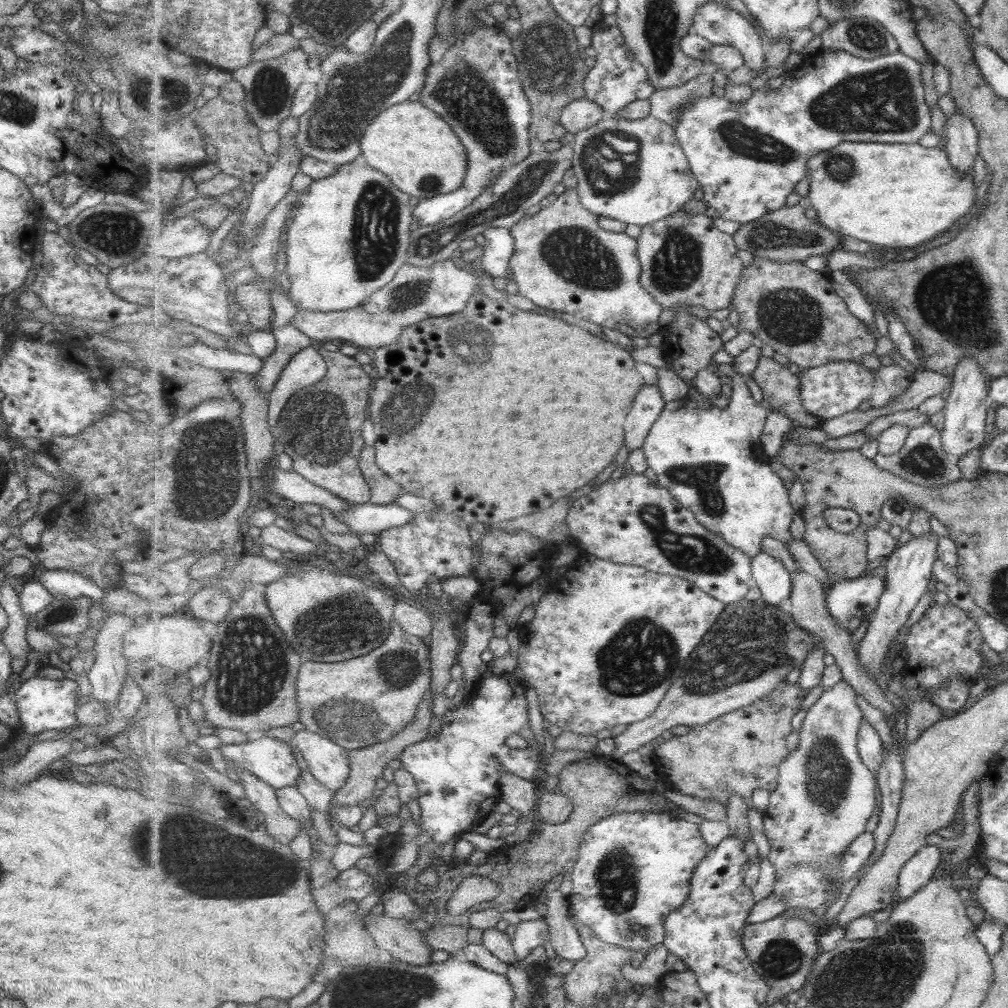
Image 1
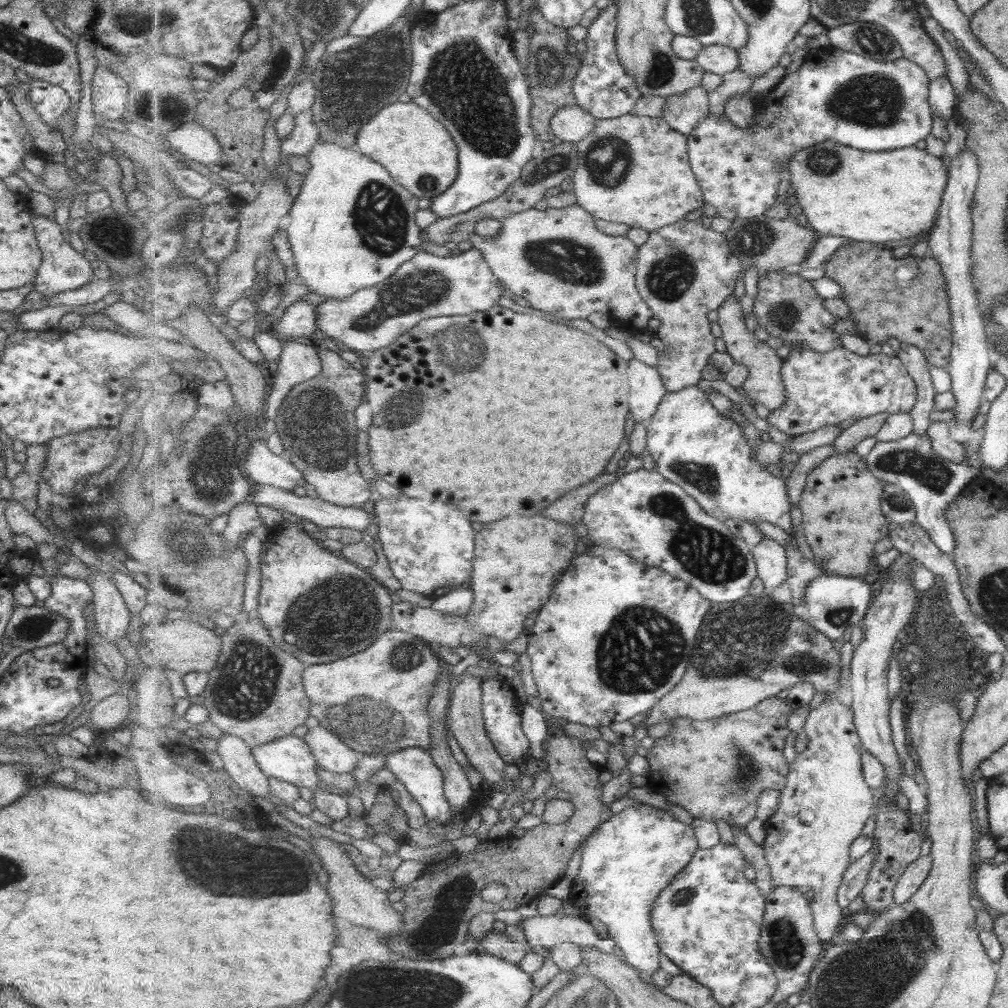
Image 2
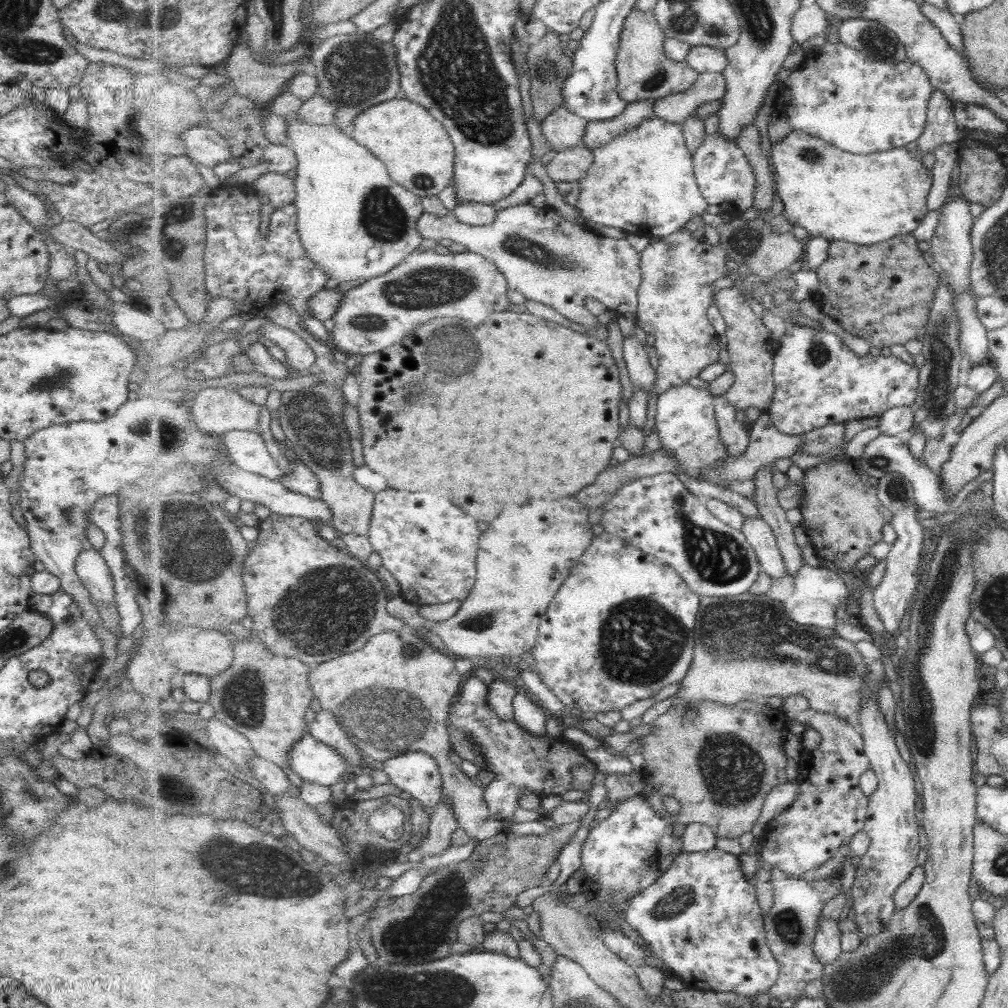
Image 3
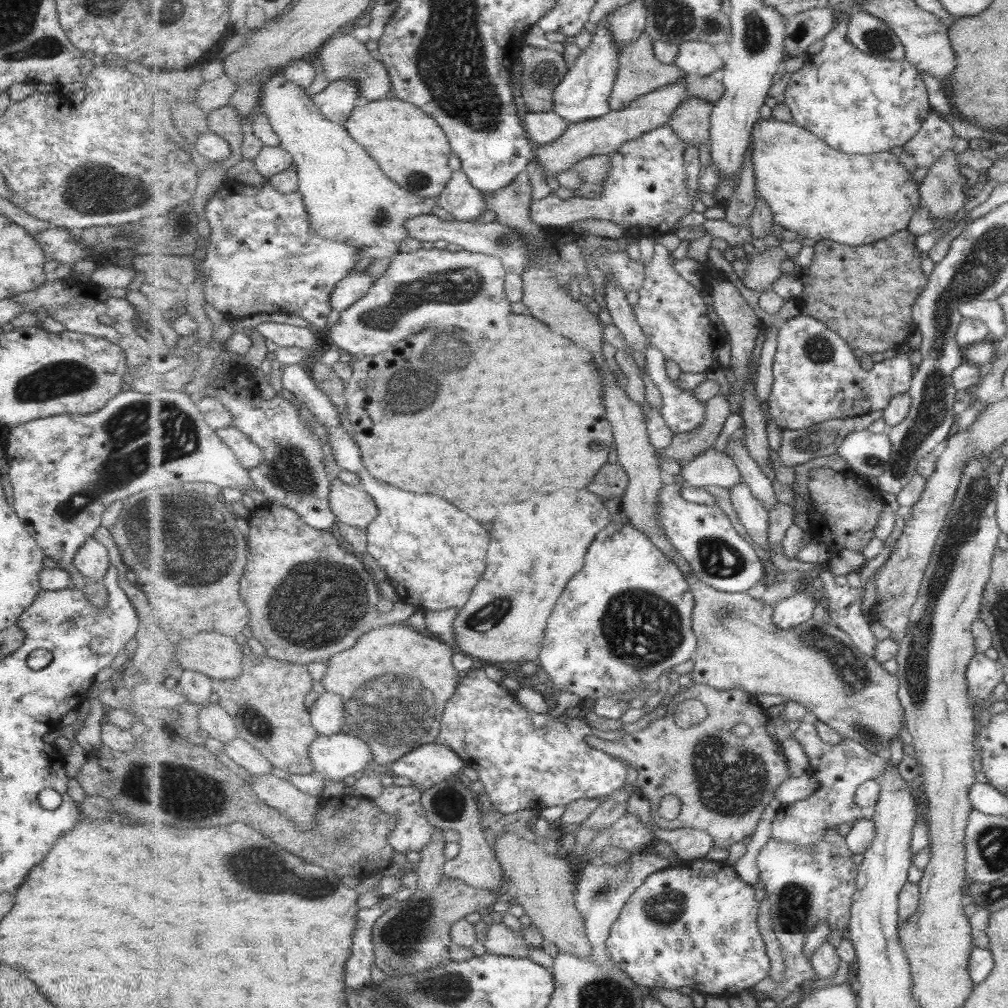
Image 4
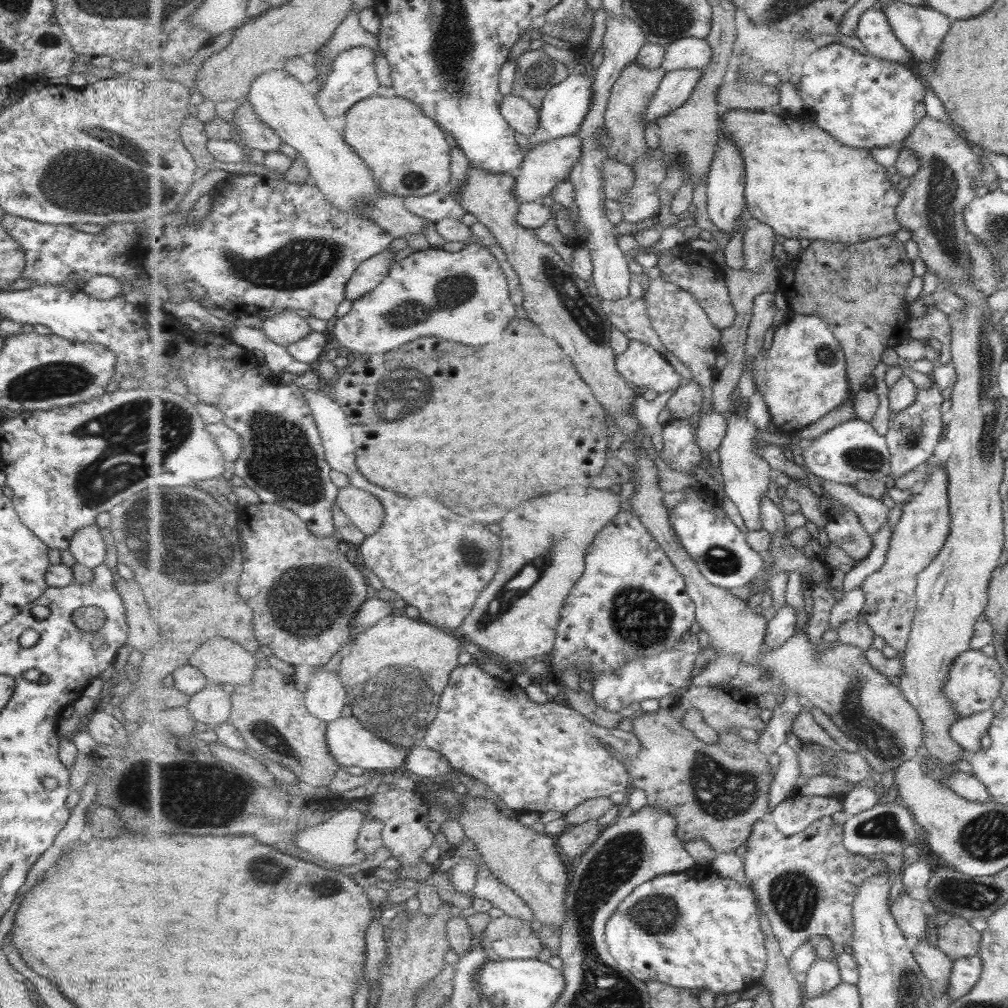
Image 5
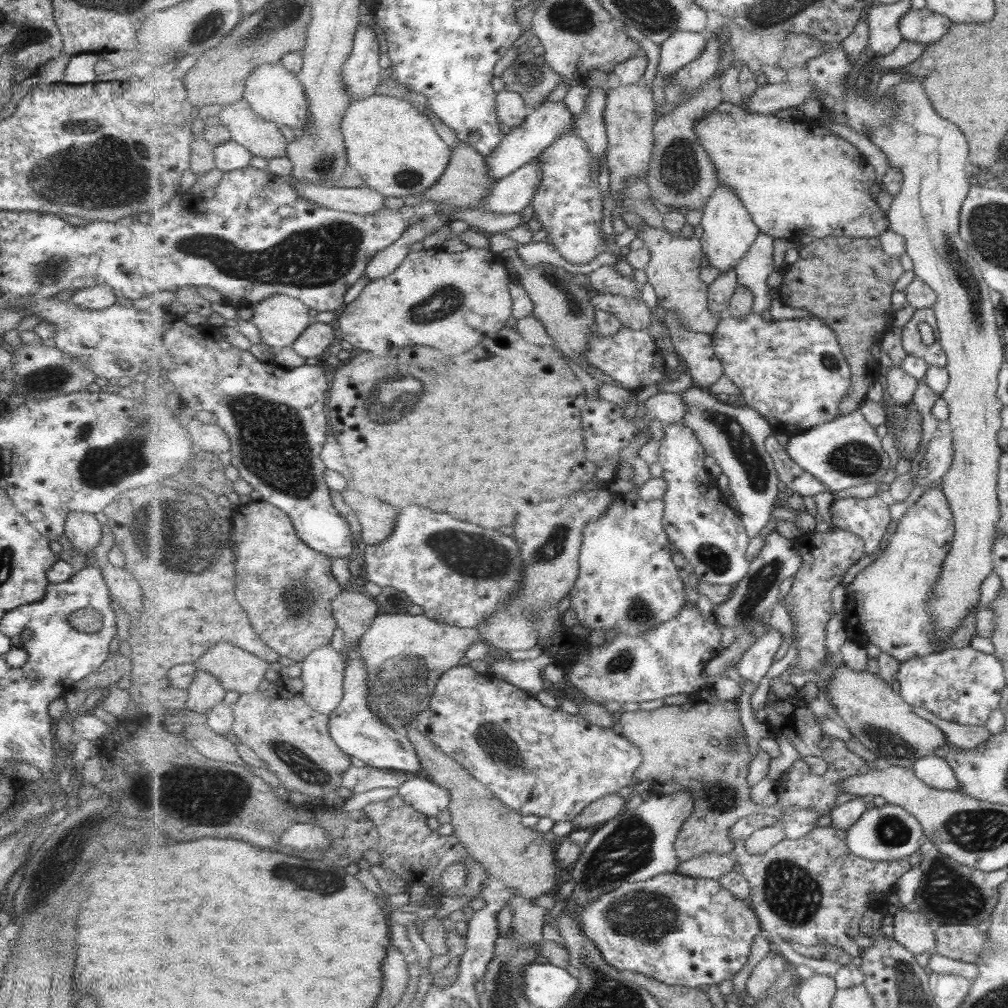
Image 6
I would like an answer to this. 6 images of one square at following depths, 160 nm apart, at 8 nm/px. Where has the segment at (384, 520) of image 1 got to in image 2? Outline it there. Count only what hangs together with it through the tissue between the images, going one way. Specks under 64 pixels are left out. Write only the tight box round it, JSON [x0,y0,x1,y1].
[251,484,373,532]

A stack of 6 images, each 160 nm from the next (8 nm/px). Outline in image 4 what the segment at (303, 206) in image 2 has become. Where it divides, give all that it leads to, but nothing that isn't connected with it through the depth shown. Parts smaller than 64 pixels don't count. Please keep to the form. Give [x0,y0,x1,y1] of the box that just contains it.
[260,72,437,260]

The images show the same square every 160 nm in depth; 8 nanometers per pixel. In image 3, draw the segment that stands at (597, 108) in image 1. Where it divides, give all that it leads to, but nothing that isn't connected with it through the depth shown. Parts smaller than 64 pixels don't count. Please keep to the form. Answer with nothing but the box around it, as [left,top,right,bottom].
[541,107,588,152]

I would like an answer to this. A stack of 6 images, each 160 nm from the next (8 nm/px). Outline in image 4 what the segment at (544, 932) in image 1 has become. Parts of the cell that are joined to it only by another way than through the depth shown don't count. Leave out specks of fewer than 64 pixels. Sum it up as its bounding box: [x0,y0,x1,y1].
[608,859,772,997]

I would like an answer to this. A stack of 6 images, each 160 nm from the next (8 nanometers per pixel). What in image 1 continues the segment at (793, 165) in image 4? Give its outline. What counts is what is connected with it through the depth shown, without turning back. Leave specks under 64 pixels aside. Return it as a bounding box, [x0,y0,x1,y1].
[808,142,974,250]

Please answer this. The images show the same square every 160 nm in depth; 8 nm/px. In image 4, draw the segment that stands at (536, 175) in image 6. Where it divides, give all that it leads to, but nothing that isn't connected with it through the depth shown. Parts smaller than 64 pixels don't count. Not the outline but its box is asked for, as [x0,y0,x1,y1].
[535,79,688,180]

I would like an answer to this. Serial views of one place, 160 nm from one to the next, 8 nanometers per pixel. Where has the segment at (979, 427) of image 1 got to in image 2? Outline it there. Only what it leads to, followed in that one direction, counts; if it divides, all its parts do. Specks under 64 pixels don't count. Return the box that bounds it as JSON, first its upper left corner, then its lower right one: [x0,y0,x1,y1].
[928,148,991,425]

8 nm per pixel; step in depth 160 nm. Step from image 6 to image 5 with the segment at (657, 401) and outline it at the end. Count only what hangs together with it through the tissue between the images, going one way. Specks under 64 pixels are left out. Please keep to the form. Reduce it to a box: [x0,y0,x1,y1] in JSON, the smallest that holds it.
[666,382,705,419]

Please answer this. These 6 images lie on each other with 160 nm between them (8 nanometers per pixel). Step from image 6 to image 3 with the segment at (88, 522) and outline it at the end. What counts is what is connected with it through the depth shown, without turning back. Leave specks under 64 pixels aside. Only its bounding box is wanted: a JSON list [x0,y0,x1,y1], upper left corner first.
[74,549,113,607]

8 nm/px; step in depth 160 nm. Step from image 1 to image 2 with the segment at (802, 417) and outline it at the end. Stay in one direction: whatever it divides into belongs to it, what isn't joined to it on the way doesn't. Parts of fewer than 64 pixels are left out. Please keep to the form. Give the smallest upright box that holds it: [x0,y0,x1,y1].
[718,295,787,412]

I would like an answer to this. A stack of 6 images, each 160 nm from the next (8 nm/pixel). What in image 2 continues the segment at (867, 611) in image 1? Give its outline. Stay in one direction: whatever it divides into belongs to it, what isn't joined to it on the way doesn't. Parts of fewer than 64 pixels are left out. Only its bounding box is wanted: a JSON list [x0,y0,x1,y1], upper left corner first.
[804,574,876,641]

